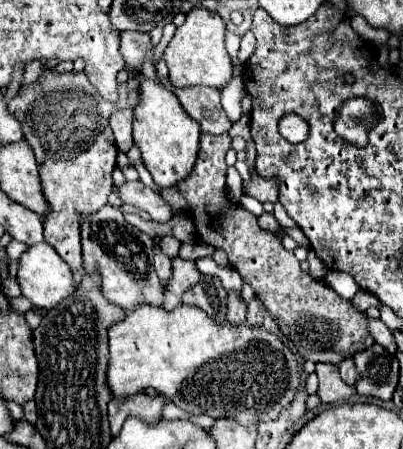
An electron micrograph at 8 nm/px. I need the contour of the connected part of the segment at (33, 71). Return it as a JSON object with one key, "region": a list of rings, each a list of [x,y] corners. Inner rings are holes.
{"region":[[[40,61],[28,63],[26,65],[26,73],[24,73],[24,81],[22,81],[22,83],[26,85],[26,83],[30,83],[30,81],[36,81],[36,79],[40,77],[40,71],[42,71],[42,67],[44,67],[44,65],[42,65]]]}

